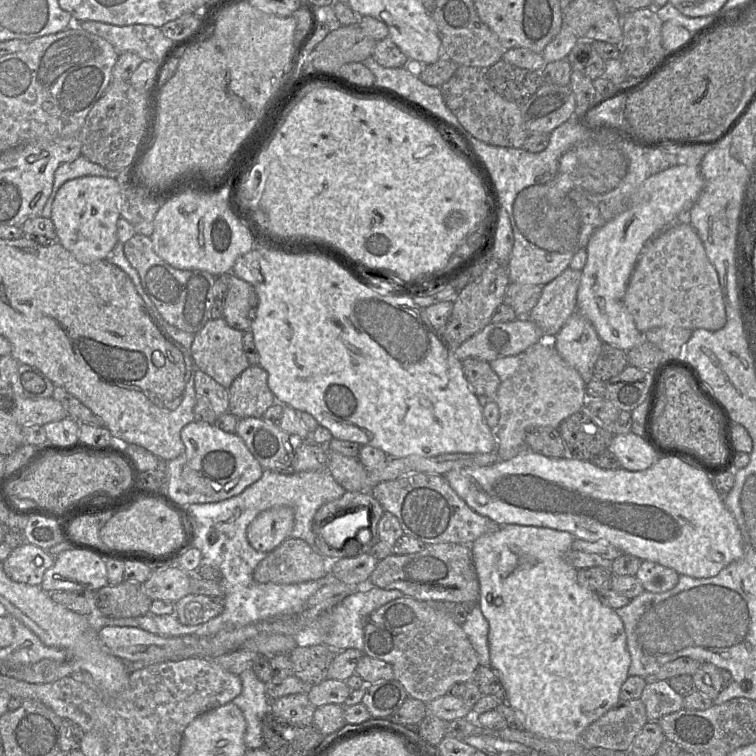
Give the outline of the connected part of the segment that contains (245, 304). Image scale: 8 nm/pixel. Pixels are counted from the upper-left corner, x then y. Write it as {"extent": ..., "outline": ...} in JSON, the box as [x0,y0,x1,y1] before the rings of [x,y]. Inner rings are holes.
{"extent":[223,273,258,331],"outline":[[[233,273],[227,274],[228,290],[224,300],[223,319],[231,328],[250,331],[258,305],[255,289]]]}

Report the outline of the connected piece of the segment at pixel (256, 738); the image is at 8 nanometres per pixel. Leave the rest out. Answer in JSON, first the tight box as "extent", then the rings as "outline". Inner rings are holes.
{"extent":[233,669,270,749],"outline":[[[246,669],[240,675],[242,692],[233,699],[246,720],[245,744],[248,749],[263,748],[262,721],[270,711],[270,700],[265,683],[252,670]]]}

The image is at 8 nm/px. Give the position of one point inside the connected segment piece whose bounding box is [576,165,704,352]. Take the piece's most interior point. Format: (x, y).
(665, 198)

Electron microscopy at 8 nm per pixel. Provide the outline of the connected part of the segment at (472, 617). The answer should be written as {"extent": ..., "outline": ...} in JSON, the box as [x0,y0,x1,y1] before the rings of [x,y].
{"extent":[462,606,491,666],"outline":[[[479,606],[471,611],[462,628],[478,655],[480,666],[491,666],[488,645],[489,623]]]}

